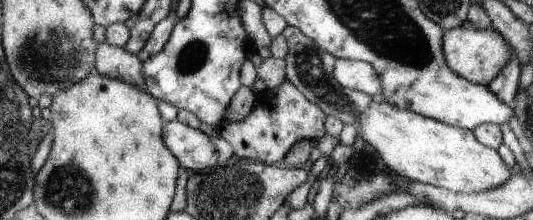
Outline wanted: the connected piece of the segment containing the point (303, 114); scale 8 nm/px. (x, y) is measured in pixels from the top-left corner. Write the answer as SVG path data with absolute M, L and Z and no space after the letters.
M289 80L275 89L267 89L256 97L256 104L253 111L240 122L230 122L223 119L221 123L215 124L214 129L225 141L228 141L234 149L234 154L239 159L251 159L251 161L262 161L268 164L281 161L289 153L291 146L297 141L306 139L319 141L327 130L325 129L326 115L314 103L311 103Z

